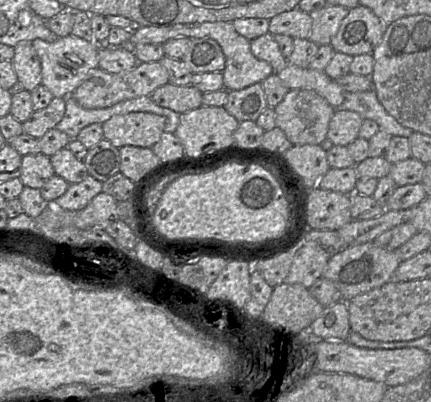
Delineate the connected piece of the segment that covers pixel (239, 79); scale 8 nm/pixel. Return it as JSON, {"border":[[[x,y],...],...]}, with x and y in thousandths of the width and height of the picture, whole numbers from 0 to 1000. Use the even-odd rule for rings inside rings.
{"border":[[[487,55],[487,57],[464,57],[464,60],[432,60],[432,62],[404,62],[399,67],[320,67],[313,77],[304,82],[302,95],[285,109],[276,114],[253,114],[253,117],[283,117],[309,132],[311,117],[320,109],[381,109],[390,100],[434,92],[434,95],[487,95],[506,107],[513,124],[522,139],[522,164],[515,177],[517,189],[517,221],[559,224],[587,209],[606,209],[617,194],[636,182],[631,164],[608,149],[596,147],[582,129],[580,100],[557,87],[543,70],[536,55]]]}

